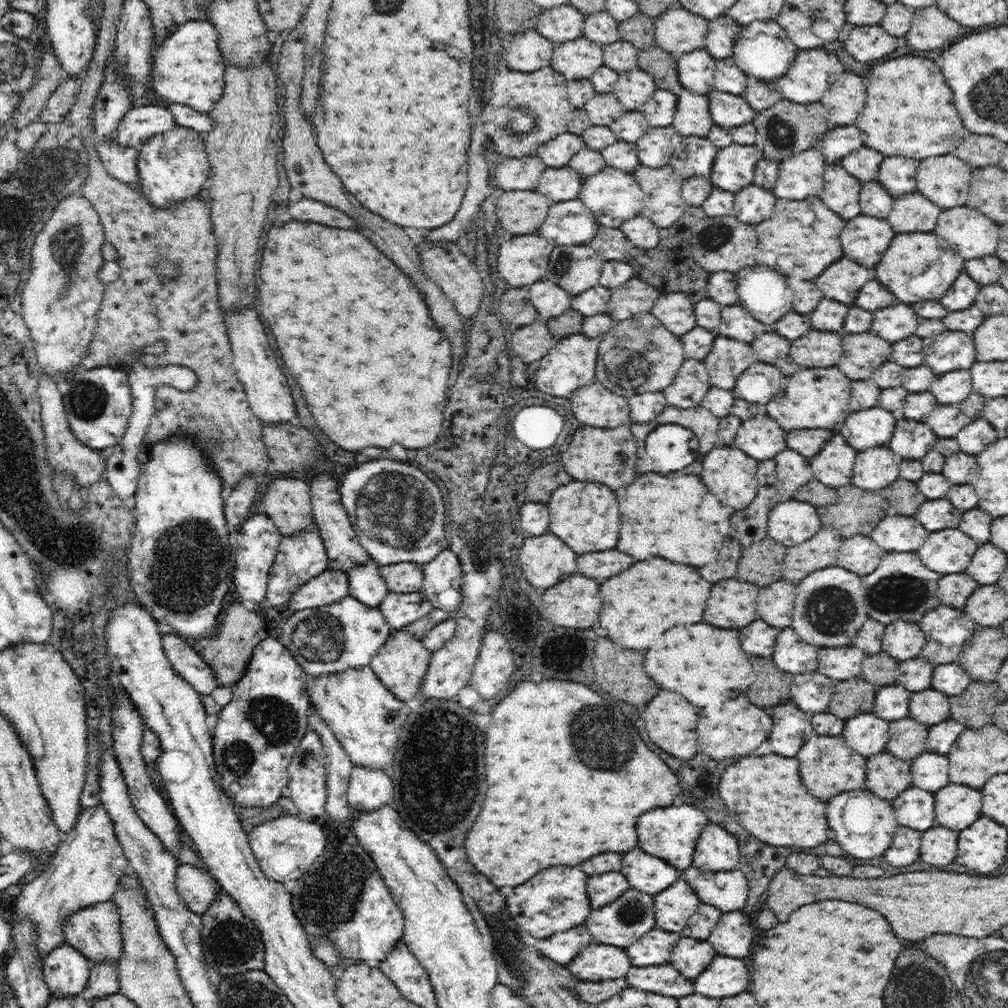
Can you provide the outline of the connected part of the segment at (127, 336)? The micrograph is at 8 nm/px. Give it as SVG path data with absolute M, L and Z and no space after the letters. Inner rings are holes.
M92 144L87 150L87 176L86 179L80 184L79 193L84 195L90 203L93 205L93 208L99 214L100 222L104 227L104 236L105 242L110 243L116 247L118 258L117 263L120 265L121 273L120 276L116 277L116 280L109 282L105 285L104 294L102 294L102 302L100 304L100 310L98 314L96 314L96 334L94 334L94 338L92 338L92 342L88 344L89 350L84 353L82 356L82 360L80 360L80 369L92 369L98 368L102 366L109 366L109 360L114 357L116 359L122 359L122 363L128 363L128 368L131 368L131 358L136 357L140 363L144 363L147 367L152 367L155 369L156 367L168 366L168 364L182 365L188 366L188 368L192 368L194 372L197 374L197 385L194 389L188 392L182 392L174 387L169 385L158 385L156 386L155 392L155 406L154 412L152 414L152 418L150 420L150 426L147 428L146 436L144 439L144 443L148 444L149 448L154 446L154 444L166 440L168 436L172 436L172 434L187 434L187 436L191 436L193 440L200 442L200 448L204 451L204 456L207 456L209 460L212 462L211 467L217 469L215 472L223 482L223 498L228 498L230 494L230 490L244 478L244 474L251 474L252 476L256 476L256 479L260 474L272 475L270 466L268 464L268 455L266 455L266 447L264 447L264 441L262 440L262 427L261 420L252 412L250 408L245 388L243 387L242 382L236 376L233 358L232 358L232 348L230 346L230 341L228 338L227 328L225 325L225 320L223 317L223 310L221 309L220 303L218 302L218 285L216 278L216 257L217 257L217 242L213 233L212 221L211 221L211 204L204 204L202 200L198 199L190 199L185 200L184 203L179 203L169 207L168 209L154 207L148 197L139 189L134 186L120 182L112 175L106 172L106 168L102 164L101 158L99 157L99 152L94 144ZM158 341L166 342L166 352L164 354L155 356L152 354L144 354L143 350L145 346L154 344Z

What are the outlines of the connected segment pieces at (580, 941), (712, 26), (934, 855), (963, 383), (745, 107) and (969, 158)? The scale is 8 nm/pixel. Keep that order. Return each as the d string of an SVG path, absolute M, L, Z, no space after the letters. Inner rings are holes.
M576 926L570 930L554 933L539 942L541 953L554 962L568 964L584 946L588 946L590 934L586 926Z
M728 14L709 21L705 36L706 52L716 60L732 57L735 42L740 38L742 31L743 26Z
M934 825L924 831L921 838L920 862L924 866L928 866L928 864L946 866L946 864L954 862L959 835L960 831L950 830L939 825Z
M969 369L953 370L939 377L930 385L929 391L940 405L962 402L972 391Z
M712 90L710 98L710 114L716 125L732 129L753 122L758 112L742 97Z
M968 134L958 148L958 158L968 162L972 169L978 169L990 164L998 164L1003 157L1001 140L991 135Z

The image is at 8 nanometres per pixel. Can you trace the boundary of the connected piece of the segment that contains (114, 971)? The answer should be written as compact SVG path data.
M101 960L90 965L89 978L82 992L90 1006L100 997L119 991L119 963Z

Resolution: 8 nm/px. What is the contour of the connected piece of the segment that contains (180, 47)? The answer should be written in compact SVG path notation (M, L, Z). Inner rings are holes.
M189 20L181 24L172 36L154 47L153 62L150 88L165 103L185 104L207 114L222 98L226 64L220 52L219 36L210 21Z

